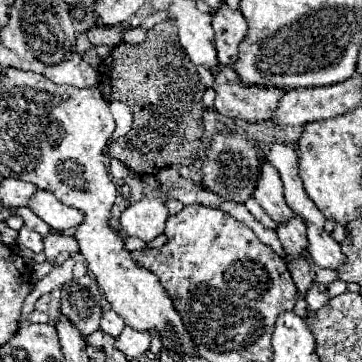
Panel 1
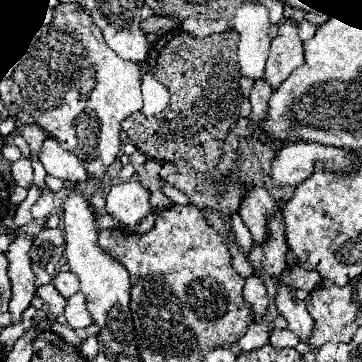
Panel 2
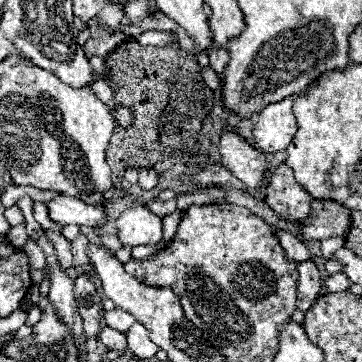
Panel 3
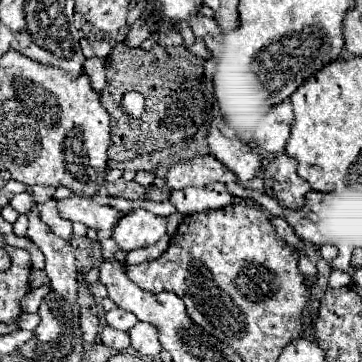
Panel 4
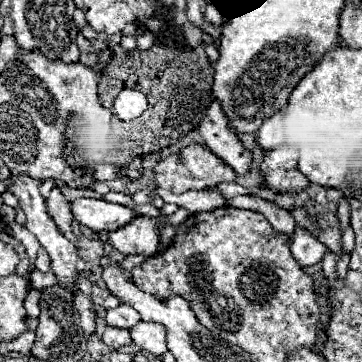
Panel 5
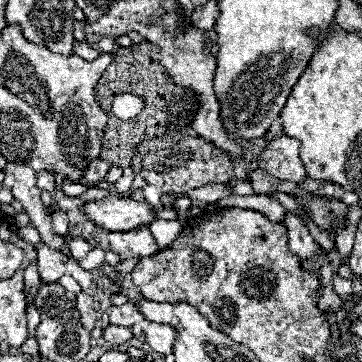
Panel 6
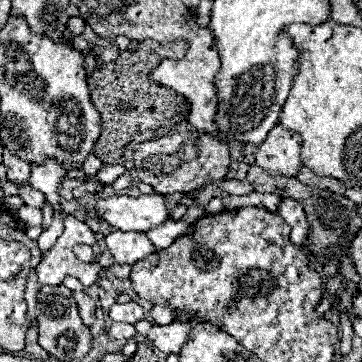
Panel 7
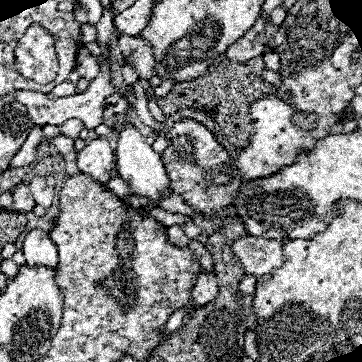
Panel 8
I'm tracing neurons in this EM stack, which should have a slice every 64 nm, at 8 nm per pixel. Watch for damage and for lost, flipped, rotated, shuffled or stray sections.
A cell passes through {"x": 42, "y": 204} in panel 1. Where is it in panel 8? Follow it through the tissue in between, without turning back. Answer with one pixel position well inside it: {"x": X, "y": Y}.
{"x": 141, "y": 168}

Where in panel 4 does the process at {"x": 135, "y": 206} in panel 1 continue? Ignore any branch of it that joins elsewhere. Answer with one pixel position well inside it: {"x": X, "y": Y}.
{"x": 138, "y": 229}

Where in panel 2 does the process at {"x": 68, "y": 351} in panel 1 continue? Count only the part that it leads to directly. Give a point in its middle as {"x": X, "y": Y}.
{"x": 20, "y": 274}

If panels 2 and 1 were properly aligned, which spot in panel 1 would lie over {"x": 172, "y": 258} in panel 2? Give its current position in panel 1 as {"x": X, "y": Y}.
{"x": 203, "y": 255}

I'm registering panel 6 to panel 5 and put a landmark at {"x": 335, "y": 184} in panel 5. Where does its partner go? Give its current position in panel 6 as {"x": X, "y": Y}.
{"x": 335, "y": 184}

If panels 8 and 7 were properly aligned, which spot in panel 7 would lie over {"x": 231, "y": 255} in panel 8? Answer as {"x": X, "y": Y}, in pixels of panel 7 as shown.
{"x": 269, "y": 169}

